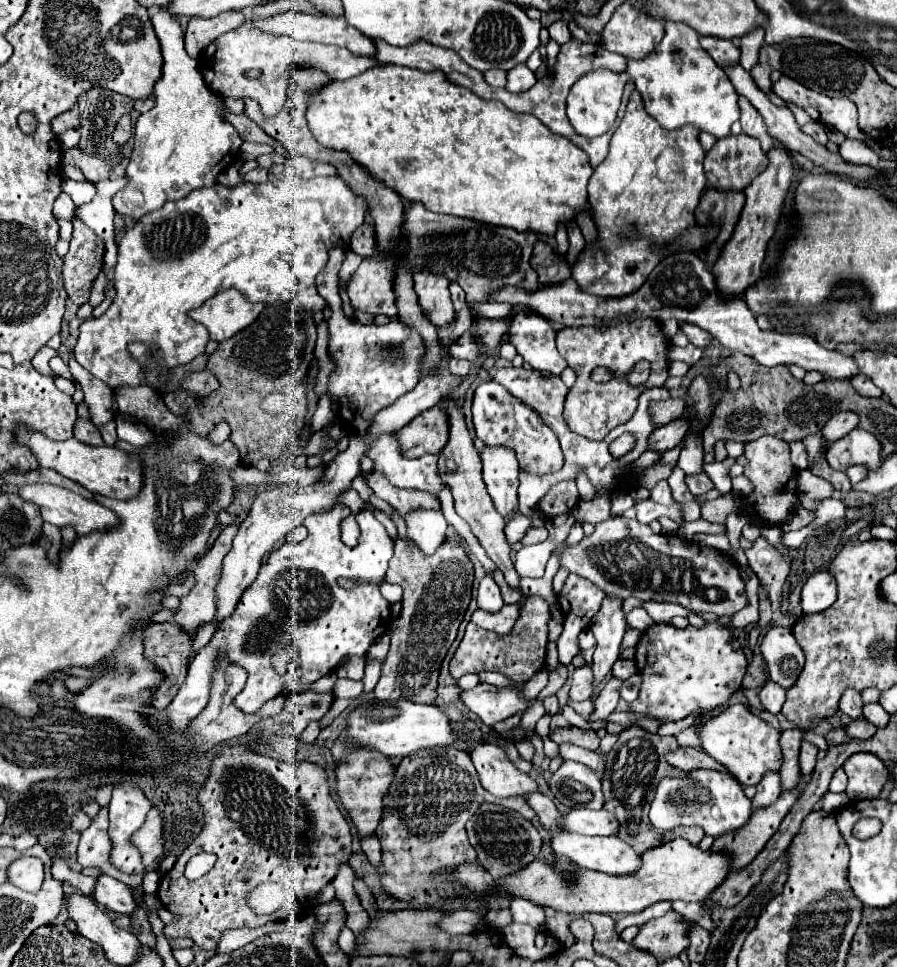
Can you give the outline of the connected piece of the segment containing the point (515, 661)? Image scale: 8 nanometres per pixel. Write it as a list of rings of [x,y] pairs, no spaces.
[[[536,595],[526,599],[526,605],[520,611],[520,617],[510,635],[500,637],[498,633],[480,629],[474,623],[468,623],[464,639],[460,641],[458,651],[450,661],[450,675],[460,679],[466,673],[482,673],[482,671],[498,671],[510,677],[516,685],[526,683],[532,675],[544,667],[546,659],[546,643],[548,643],[548,621],[550,621],[550,605]]]

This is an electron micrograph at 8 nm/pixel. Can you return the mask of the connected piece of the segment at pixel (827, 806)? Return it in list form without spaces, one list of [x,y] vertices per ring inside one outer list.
[[[826,793],[826,797],[822,797],[822,809],[826,813],[836,813],[840,807],[844,807],[848,803],[848,797],[842,793]]]

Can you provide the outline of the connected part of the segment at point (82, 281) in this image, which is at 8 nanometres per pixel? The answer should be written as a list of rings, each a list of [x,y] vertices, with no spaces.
[[[72,219],[74,231],[70,239],[70,249],[64,255],[62,279],[68,299],[76,305],[84,305],[90,297],[92,285],[100,275],[104,263],[104,241],[80,219]]]

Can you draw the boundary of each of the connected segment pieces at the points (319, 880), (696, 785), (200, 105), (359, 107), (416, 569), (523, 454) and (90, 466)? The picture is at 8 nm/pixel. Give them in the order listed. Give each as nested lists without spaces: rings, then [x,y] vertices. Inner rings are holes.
[[[244,745],[224,747],[212,761],[208,781],[198,793],[198,803],[204,813],[202,833],[184,849],[176,865],[160,879],[158,899],[168,905],[176,919],[164,927],[166,937],[192,937],[202,949],[216,949],[222,931],[238,927],[260,927],[270,921],[286,921],[306,911],[312,911],[308,899],[316,897],[336,875],[338,865],[350,859],[352,835],[336,801],[330,797],[326,771],[314,763],[284,763],[266,755],[258,755]],[[198,853],[214,853],[216,865],[198,881],[184,877],[186,863]],[[262,881],[282,883],[288,891],[288,901],[272,915],[256,915],[246,905],[246,895]]]
[[[694,769],[686,777],[660,779],[650,805],[650,823],[662,831],[672,831],[674,827],[702,827],[706,835],[720,837],[722,833],[736,831],[746,825],[750,813],[750,799],[744,795],[744,789],[734,775],[710,769]],[[676,793],[680,793],[682,803],[676,803]]]
[[[158,7],[152,11],[152,25],[160,39],[164,55],[162,77],[156,83],[156,93],[154,93],[156,107],[136,119],[134,147],[126,167],[128,185],[122,187],[112,199],[114,209],[126,217],[132,217],[134,221],[140,221],[146,213],[162,209],[166,201],[178,201],[196,189],[212,187],[216,183],[218,173],[224,171],[230,165],[230,161],[236,159],[236,149],[242,145],[236,129],[222,117],[224,111],[222,99],[214,95],[210,89],[206,89],[198,63],[190,59],[188,53],[184,51],[184,33],[180,29],[178,19],[170,17],[170,13],[166,13],[166,7]]]
[[[384,65],[384,67],[368,69],[366,73],[356,75],[352,79],[334,81],[334,83],[322,87],[322,91],[312,97],[306,119],[308,119],[310,131],[312,131],[312,135],[316,137],[318,143],[322,143],[324,147],[330,147],[330,149],[348,151],[352,155],[352,159],[358,161],[360,165],[366,165],[366,169],[370,169],[370,173],[374,173],[374,177],[384,179],[392,189],[398,189],[398,193],[406,201],[422,201],[422,205],[430,211],[434,211],[434,213],[450,213],[450,215],[474,219],[474,221],[488,223],[488,225],[510,227],[510,229],[520,231],[520,233],[532,231],[532,233],[554,237],[558,223],[566,225],[582,209],[586,209],[586,211],[590,209],[586,185],[588,185],[588,179],[592,175],[592,167],[590,167],[588,155],[582,149],[578,149],[568,137],[552,133],[534,115],[524,115],[524,113],[518,115],[518,113],[506,109],[506,105],[502,105],[500,101],[484,101],[478,95],[470,93],[468,89],[450,85],[450,81],[446,81],[446,77],[442,77],[442,73],[422,73],[420,69],[406,69],[406,67],[398,67],[398,65]]]
[[[396,541],[394,557],[390,561],[386,581],[396,581],[404,589],[404,599],[402,599],[402,613],[392,623],[392,627],[388,631],[388,635],[392,639],[392,645],[390,645],[388,657],[382,665],[382,675],[380,675],[380,681],[374,689],[374,693],[382,701],[408,699],[408,701],[426,703],[426,705],[434,703],[442,659],[444,659],[446,651],[450,649],[450,645],[454,643],[458,627],[460,627],[460,623],[464,619],[464,613],[468,609],[468,603],[472,599],[474,565],[472,565],[468,553],[456,541],[444,541],[442,547],[438,547],[436,553],[432,553],[432,555],[424,555],[410,541]]]
[[[496,381],[482,383],[478,385],[474,393],[474,403],[472,403],[472,413],[474,413],[474,427],[476,427],[476,437],[482,439],[488,447],[508,447],[516,453],[520,471],[536,473],[536,475],[546,475],[560,471],[564,465],[562,449],[558,443],[558,437],[550,431],[550,427],[544,425],[540,415],[518,401],[512,393],[508,393],[506,387],[502,387]]]
[[[18,427],[18,443],[32,449],[40,467],[50,467],[50,469],[58,471],[60,475],[80,483],[88,491],[96,491],[98,495],[104,495],[104,497],[126,501],[126,499],[136,497],[144,485],[142,463],[132,461],[126,451],[120,451],[116,447],[108,447],[108,445],[92,447],[92,445],[80,443],[74,437],[68,441],[50,441],[50,439],[42,437],[40,433],[34,433],[26,427]]]

